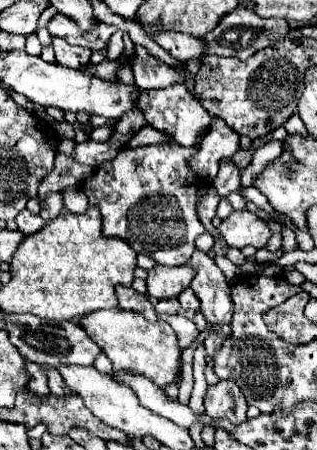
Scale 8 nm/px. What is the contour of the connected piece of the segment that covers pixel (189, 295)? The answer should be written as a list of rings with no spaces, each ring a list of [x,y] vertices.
[[[186,288],[186,290],[178,296],[178,302],[182,304],[184,310],[192,310],[192,312],[196,312],[196,310],[200,308],[200,300],[196,298],[196,294],[194,294],[192,288]]]

